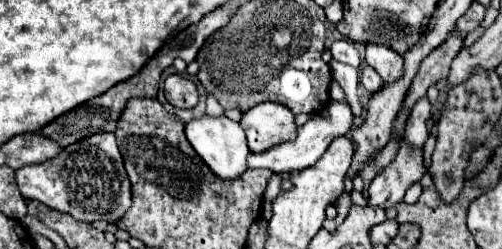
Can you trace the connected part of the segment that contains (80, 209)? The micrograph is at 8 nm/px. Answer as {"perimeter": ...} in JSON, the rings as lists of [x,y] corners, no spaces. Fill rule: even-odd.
{"perimeter":[[[93,134],[57,154],[57,158],[17,170],[19,192],[81,222],[117,222],[131,206],[131,182],[123,166],[115,134]]]}

